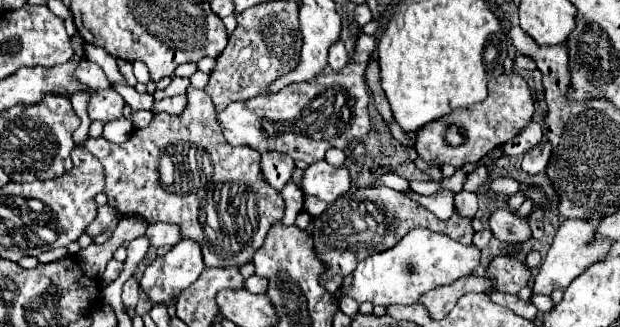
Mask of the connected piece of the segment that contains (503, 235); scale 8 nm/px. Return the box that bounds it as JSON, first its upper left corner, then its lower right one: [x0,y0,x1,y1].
[487,208,531,244]

